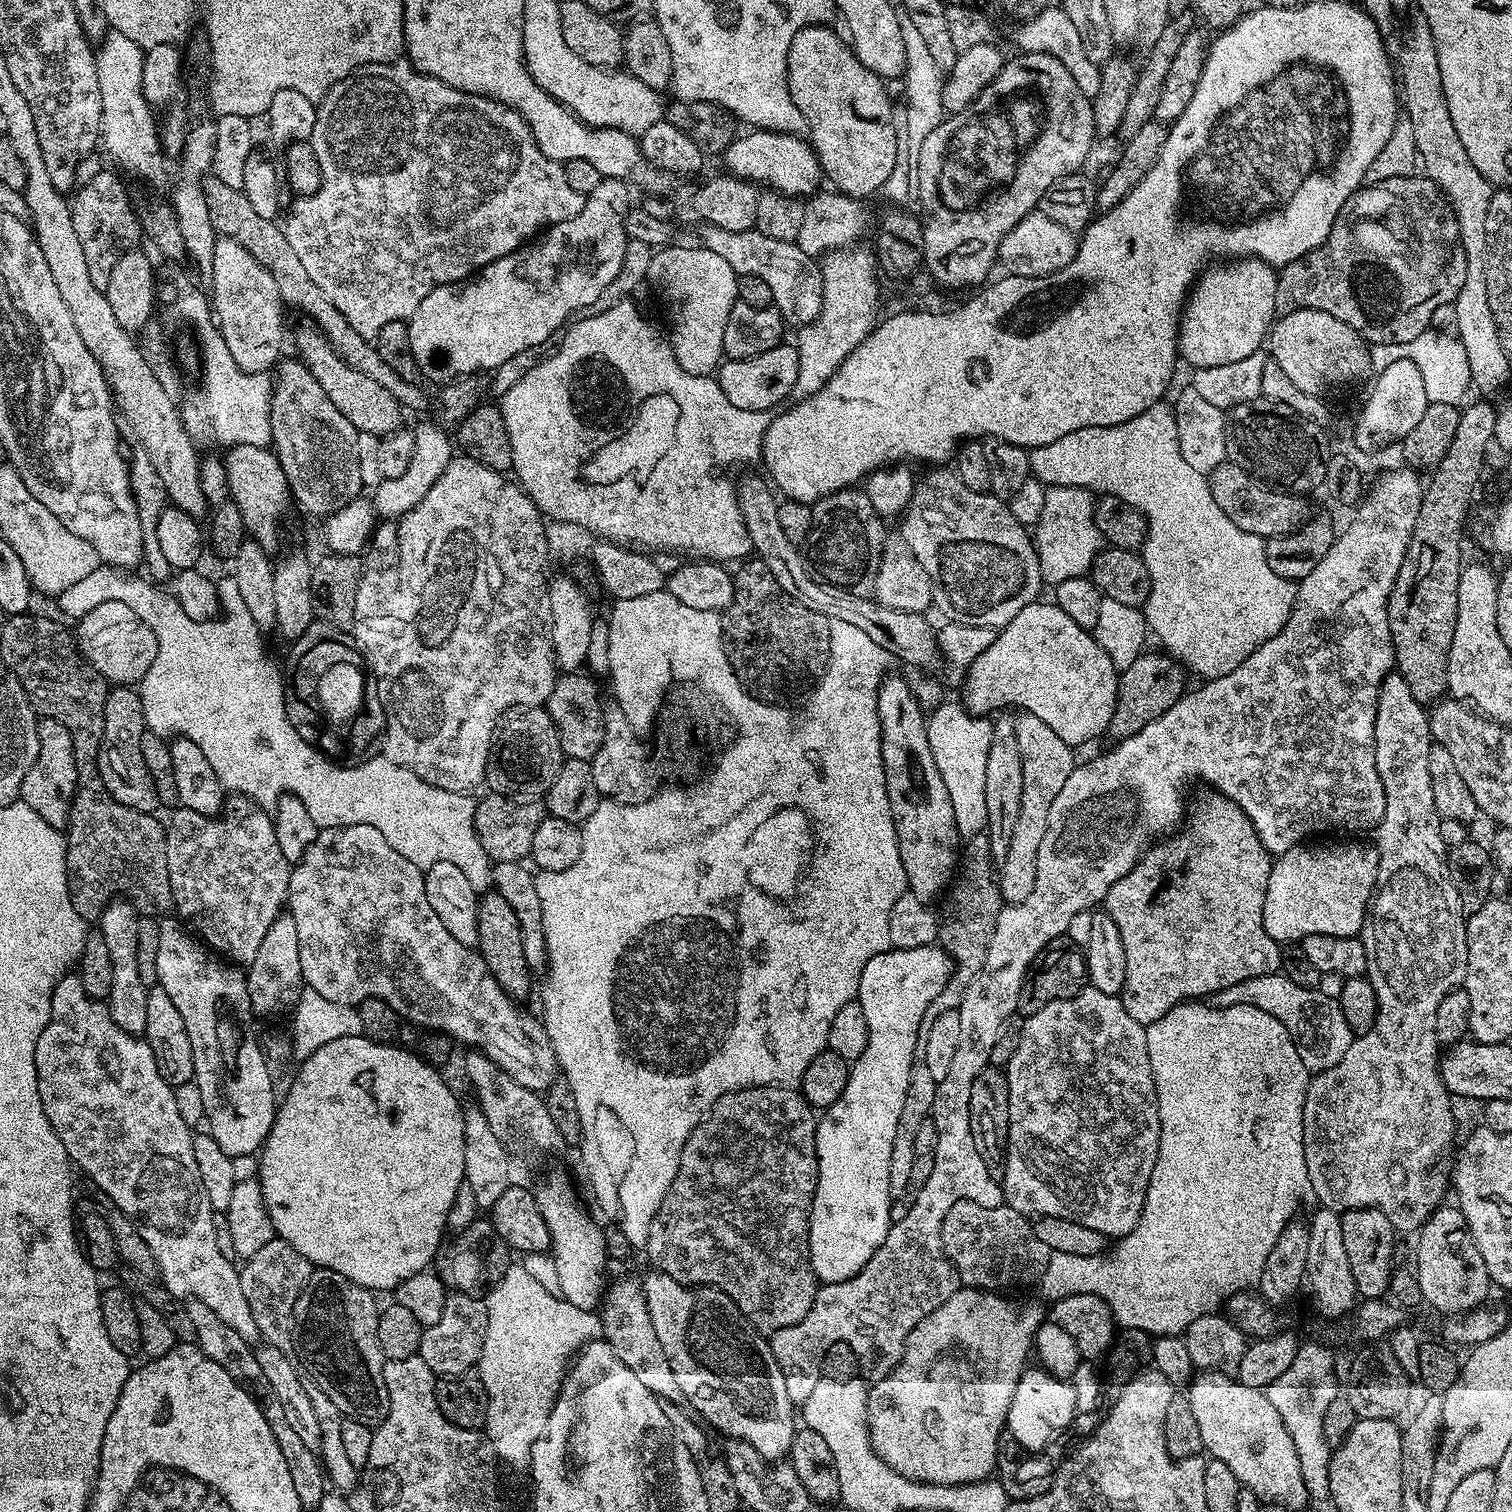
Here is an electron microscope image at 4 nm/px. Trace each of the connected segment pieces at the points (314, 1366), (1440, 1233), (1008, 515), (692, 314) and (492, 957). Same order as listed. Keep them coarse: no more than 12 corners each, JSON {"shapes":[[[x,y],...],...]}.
{"shapes":[[[316,1268],[295,1359],[341,1417],[388,1413],[372,1289]],[[1459,1207],[1419,1229],[1414,1271],[1427,1307],[1485,1303],[1486,1262]],[[947,467],[899,535],[945,621],[1002,629],[1037,603],[1029,529]],[[703,246],[653,251],[646,280],[678,366],[712,376],[738,303],[730,262]],[[479,902],[476,948],[504,993],[524,1002],[534,970],[514,909]]]}

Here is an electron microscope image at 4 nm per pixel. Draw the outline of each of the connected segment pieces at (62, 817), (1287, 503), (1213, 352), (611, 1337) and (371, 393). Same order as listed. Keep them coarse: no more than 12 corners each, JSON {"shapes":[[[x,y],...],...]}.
{"shapes":[[[36,721],[38,758],[19,799],[63,829],[78,787],[70,730]],[[1223,462],[1207,475],[1218,510],[1250,534],[1309,519],[1303,495]],[[1265,260],[1208,266],[1176,335],[1193,369],[1265,347],[1278,272]],[[643,1285],[607,1287],[601,1335],[642,1386],[685,1399],[650,1320]],[[315,326],[299,359],[359,433],[401,431],[402,405]]]}

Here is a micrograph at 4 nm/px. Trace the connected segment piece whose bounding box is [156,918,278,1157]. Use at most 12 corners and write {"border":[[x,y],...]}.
{"border":[[179,919],[156,979],[186,1022],[207,1135],[256,1156],[278,1092],[248,981]]}

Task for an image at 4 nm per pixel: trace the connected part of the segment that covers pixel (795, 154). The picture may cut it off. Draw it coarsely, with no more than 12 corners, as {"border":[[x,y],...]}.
{"border":[[748,130],[724,151],[731,175],[809,198],[822,188],[807,139]]}

